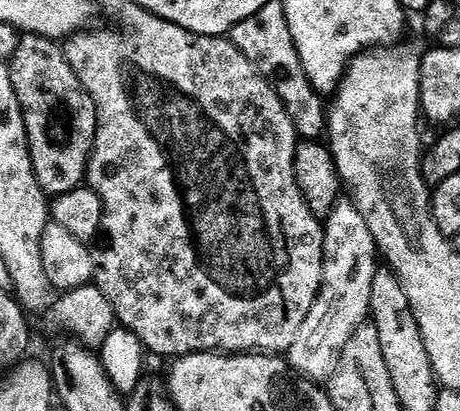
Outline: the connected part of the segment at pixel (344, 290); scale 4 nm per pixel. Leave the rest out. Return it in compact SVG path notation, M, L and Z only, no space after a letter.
M339 201L329 218L324 220L325 244L323 253L323 281L321 292L317 295L311 313L299 325L299 333L289 346L287 358L294 372L314 381L328 380L337 356L357 328L370 316L371 285L379 269L379 252L377 243L367 229L367 221L351 201Z

